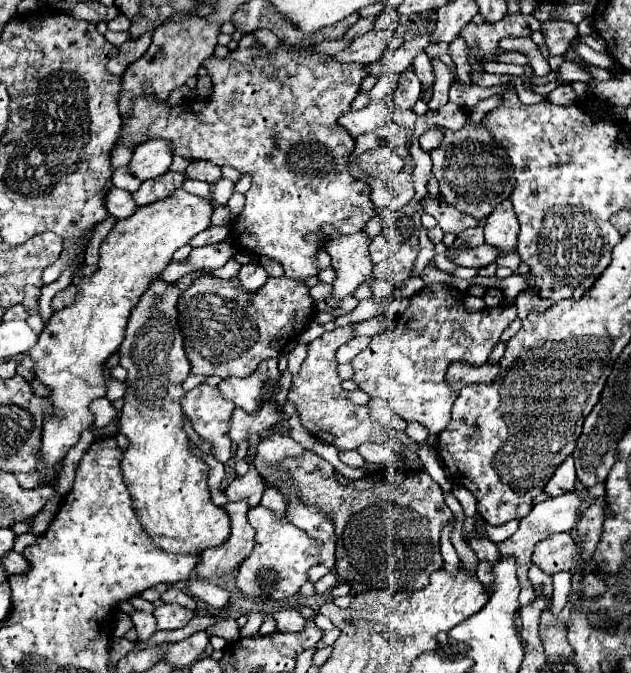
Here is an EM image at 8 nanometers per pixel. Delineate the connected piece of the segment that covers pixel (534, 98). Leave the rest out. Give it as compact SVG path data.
M519 77L515 79L514 86L517 90L517 95L520 101L525 105L533 105L546 100L546 97L533 93L532 90L526 89L523 80Z

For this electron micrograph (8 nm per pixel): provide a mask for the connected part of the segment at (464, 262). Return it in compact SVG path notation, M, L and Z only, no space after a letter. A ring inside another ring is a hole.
M483 243L483 245L477 245L475 249L461 251L461 253L455 253L453 249L447 249L447 257L449 257L451 261L455 261L457 265L461 265L461 267L481 269L481 267L493 263L493 261L499 257L499 251L495 251L495 247Z

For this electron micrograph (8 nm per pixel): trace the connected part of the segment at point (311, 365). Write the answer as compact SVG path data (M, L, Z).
M351 325L337 327L335 331L325 331L321 337L309 343L307 359L303 361L299 373L293 377L287 401L297 409L301 425L315 437L321 439L337 451L357 449L363 443L383 443L387 445L399 459L403 457L405 445L395 437L391 427L381 425L371 417L369 405L355 405L349 399L349 391L341 387L341 377L337 375L338 363L335 361L335 351L351 339Z

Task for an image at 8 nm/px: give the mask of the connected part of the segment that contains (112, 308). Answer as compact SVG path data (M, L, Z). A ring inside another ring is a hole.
M185 189L173 191L173 195L169 195L163 201L155 201L151 205L137 207L137 211L131 217L119 219L115 223L115 227L111 229L111 233L107 235L107 239L101 243L97 271L77 285L75 301L71 305L55 311L51 315L51 319L47 321L45 329L39 335L37 345L29 351L29 355L35 363L33 371L35 371L37 379L45 387L49 387L47 401L53 407L53 411L45 417L45 423L43 423L39 461L45 465L45 475L41 477L41 481L37 485L51 485L53 483L67 451L73 445L77 445L77 441L85 429L91 429L93 411L89 409L89 405L95 399L101 399L107 395L105 363L107 363L109 355L113 355L119 349L119 345L123 343L129 313L135 307L135 303L139 301L139 297L143 295L143 289L147 289L149 283L167 267L167 263L171 261L173 253L179 247L187 245L197 233L211 227L211 213L213 213L213 205L209 201L203 201L201 197L191 195Z

